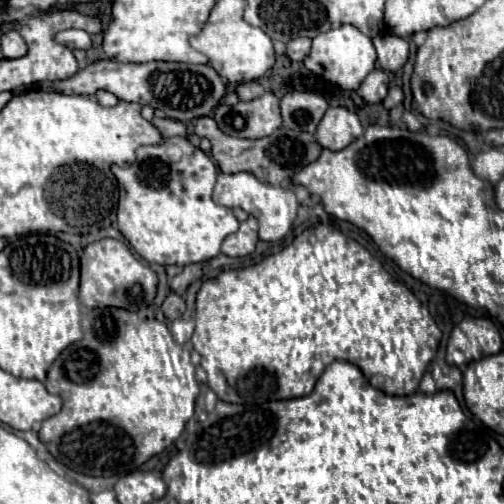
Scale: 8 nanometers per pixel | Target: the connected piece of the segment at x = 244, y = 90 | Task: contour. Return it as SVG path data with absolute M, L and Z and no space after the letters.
M247 82L247 84L239 84L237 86L237 94L241 100L253 100L265 94L265 88L259 82Z

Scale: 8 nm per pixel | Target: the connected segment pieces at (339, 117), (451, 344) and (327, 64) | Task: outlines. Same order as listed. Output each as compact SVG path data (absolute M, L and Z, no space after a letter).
M329 108L319 122L317 128L317 140L327 150L343 150L347 144L351 144L355 138L363 134L363 126L357 118L357 114L349 112L347 108Z
M465 318L461 320L447 342L447 362L465 366L481 356L497 354L501 350L501 336L491 318Z
M343 24L339 28L333 28L313 38L311 52L303 60L303 64L317 76L323 76L327 82L333 82L343 90L357 90L359 84L365 80L365 76L375 68L375 60L377 60L377 52L371 38L361 34L355 26Z

